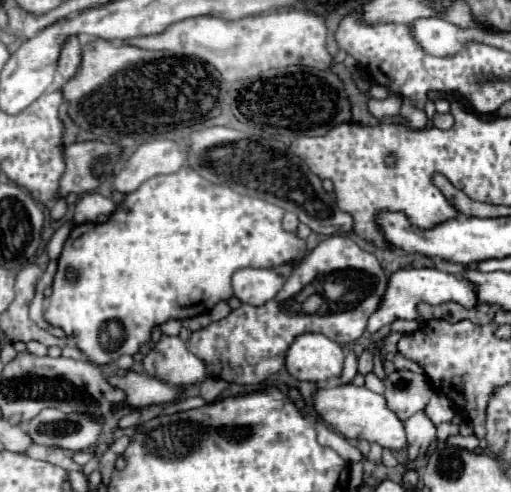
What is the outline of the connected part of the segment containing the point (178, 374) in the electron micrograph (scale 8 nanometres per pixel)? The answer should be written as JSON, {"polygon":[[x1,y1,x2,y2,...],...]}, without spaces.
{"polygon":[[162,337,144,357,146,375,168,385,198,385,206,379,204,363,190,353,180,337]]}

